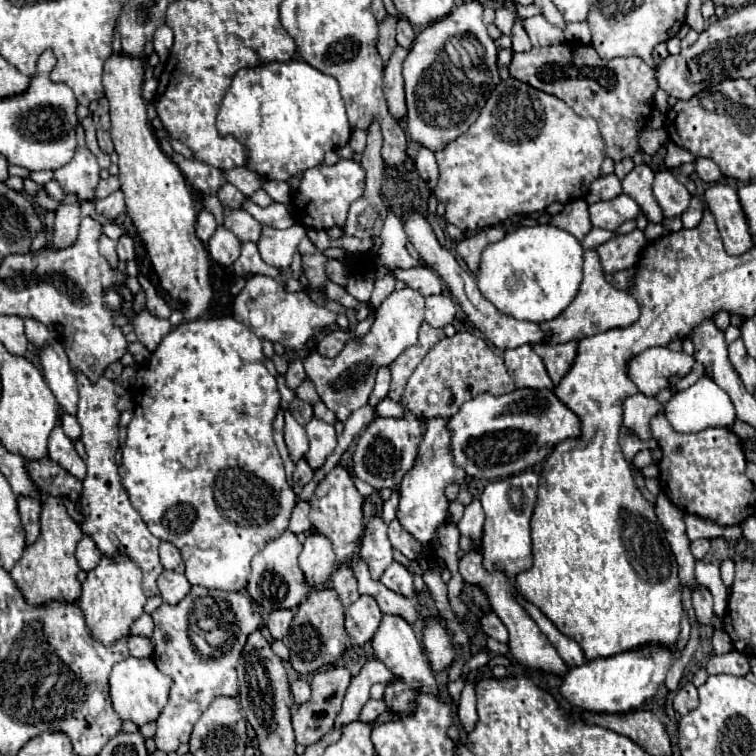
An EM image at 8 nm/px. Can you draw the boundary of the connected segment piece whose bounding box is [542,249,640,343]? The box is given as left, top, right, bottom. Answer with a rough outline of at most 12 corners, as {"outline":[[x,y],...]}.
{"outline":[[596,249],[584,253],[574,301],[542,329],[548,343],[624,329],[640,317],[628,291],[604,279]]}

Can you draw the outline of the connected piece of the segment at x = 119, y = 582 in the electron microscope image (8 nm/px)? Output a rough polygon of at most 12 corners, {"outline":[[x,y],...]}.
{"outline":[[124,553],[88,571],[78,599],[104,645],[142,615],[142,571]]}

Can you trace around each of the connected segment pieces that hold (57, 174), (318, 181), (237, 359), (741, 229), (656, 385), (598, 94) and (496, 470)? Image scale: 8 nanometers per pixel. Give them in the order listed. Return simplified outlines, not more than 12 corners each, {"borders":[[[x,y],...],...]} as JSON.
{"borders":[[[84,145],[54,171],[66,193],[94,199],[96,155]],[[352,159],[306,169],[290,201],[306,229],[344,227],[364,193]],[[184,321],[118,473],[190,585],[240,591],[296,495],[262,341]],[[724,183],[706,189],[726,251],[752,249],[750,227],[736,189]],[[650,347],[628,361],[626,373],[646,397],[686,377],[694,357]],[[592,45],[514,53],[510,75],[592,117],[634,159],[658,79]],[[552,391],[482,393],[448,419],[454,465],[494,481],[580,423]]]}

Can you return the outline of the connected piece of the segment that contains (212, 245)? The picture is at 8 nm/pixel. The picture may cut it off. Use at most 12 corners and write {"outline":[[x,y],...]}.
{"outline":[[222,225],[208,241],[210,257],[232,265],[242,243]]}

